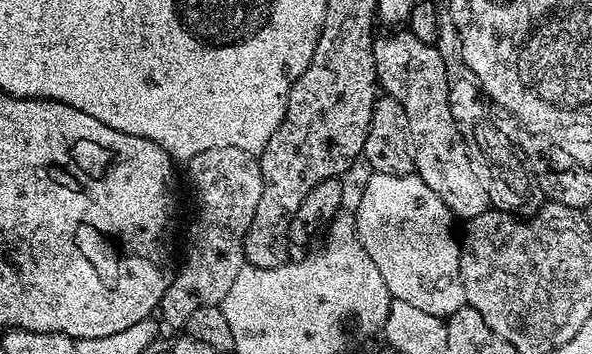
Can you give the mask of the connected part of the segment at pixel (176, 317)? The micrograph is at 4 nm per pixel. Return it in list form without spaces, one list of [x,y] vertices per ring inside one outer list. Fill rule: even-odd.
[[[215,147],[190,157],[187,162],[189,181],[193,184],[193,193],[197,196],[197,218],[189,229],[189,250],[185,253],[185,262],[180,262],[173,282],[158,305],[159,315],[164,321],[177,329],[182,328],[193,311],[201,305],[220,305],[227,297],[228,290],[235,284],[235,275],[239,275],[245,260],[245,236],[251,227],[255,207],[259,207],[259,195],[263,195],[263,175],[261,162],[256,156],[235,147]]]

